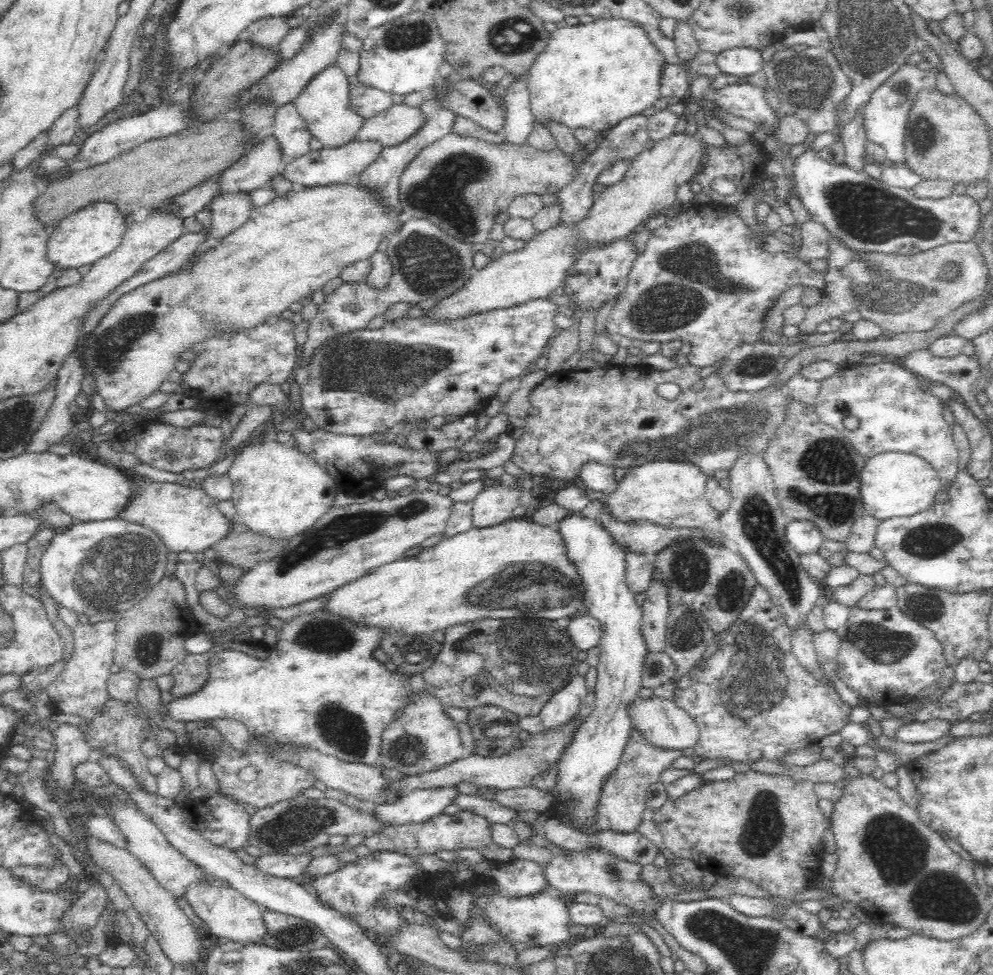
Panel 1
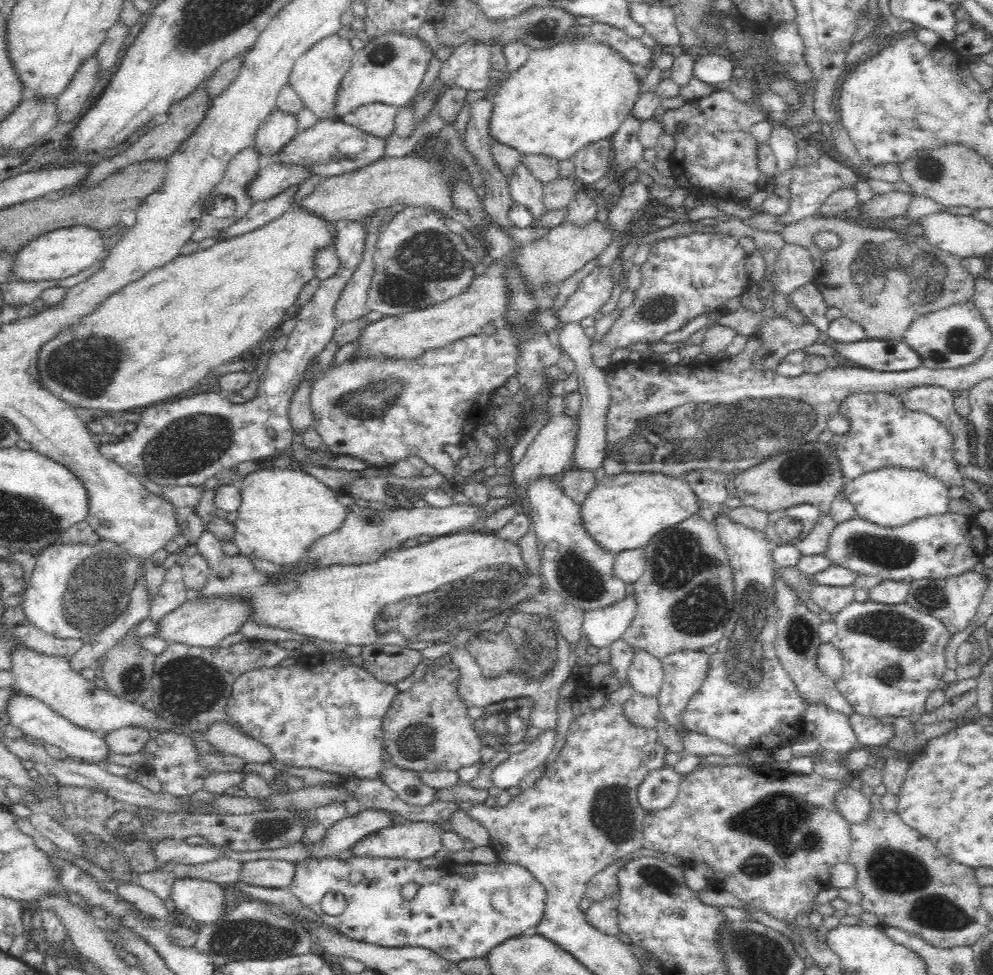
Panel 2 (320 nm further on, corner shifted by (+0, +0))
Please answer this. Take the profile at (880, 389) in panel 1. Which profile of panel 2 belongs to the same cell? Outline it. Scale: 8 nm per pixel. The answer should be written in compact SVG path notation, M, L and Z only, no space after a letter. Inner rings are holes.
M889 390L853 392L840 401L838 414L848 418L850 428L843 435L830 438L830 442L836 444L835 451L840 457L842 471L847 480L858 478L861 474L885 466L897 466L924 471L943 482L948 489L963 484L963 476L958 471L959 464L954 461L954 437L950 429L933 415L921 410L910 409L900 396L892 394Z

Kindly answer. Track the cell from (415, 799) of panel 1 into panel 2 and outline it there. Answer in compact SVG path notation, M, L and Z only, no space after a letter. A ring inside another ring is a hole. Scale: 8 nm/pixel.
M376 807L362 808L355 815L346 816L333 828L326 830L324 838L316 844L308 844L310 859L332 857L353 846L362 838L375 834L396 824L398 811L388 811Z

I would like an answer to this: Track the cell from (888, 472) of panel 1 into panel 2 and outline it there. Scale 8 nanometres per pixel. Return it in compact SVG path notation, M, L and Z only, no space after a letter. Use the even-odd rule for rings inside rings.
M885 466L847 481L846 499L854 505L856 514L880 526L900 526L915 518L948 511L949 489L928 473L906 467Z

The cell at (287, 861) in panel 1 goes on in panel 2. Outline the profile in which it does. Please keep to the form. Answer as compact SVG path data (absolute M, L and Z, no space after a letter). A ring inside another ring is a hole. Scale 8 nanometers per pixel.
M220 856L216 860L197 865L164 864L162 869L172 871L176 878L192 877L220 883L228 886L240 881L240 870L244 862L233 860L230 857Z

